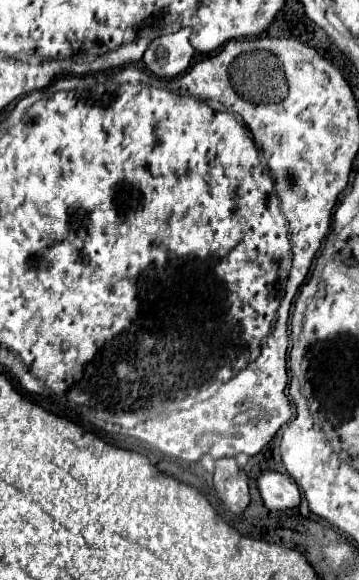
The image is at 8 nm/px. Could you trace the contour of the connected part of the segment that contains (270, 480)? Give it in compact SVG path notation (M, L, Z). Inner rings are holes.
M265 471L257 479L261 499L267 509L271 511L283 511L283 509L293 509L299 505L301 495L297 483L279 471Z

